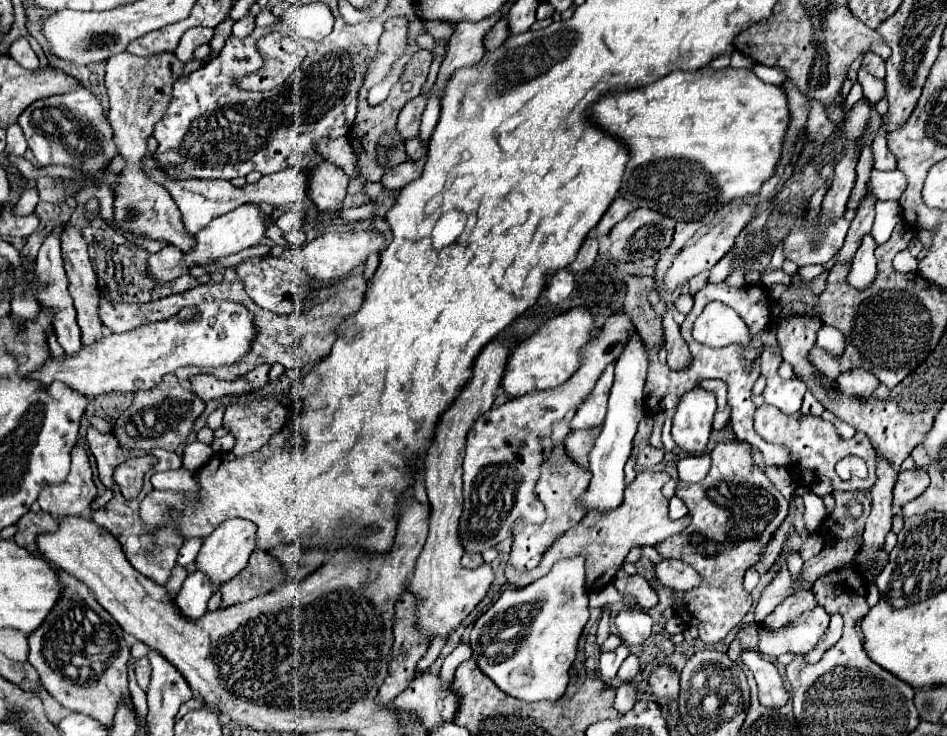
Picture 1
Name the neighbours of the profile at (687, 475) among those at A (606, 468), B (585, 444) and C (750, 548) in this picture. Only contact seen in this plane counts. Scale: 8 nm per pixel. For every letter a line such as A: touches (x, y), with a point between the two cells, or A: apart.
A: apart
B: apart
C: touches (704, 477)

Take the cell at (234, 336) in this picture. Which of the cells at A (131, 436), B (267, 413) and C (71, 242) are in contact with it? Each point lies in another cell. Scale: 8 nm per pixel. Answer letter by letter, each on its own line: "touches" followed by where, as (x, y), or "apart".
A: touches (156, 385)
B: apart
C: touches (96, 341)

